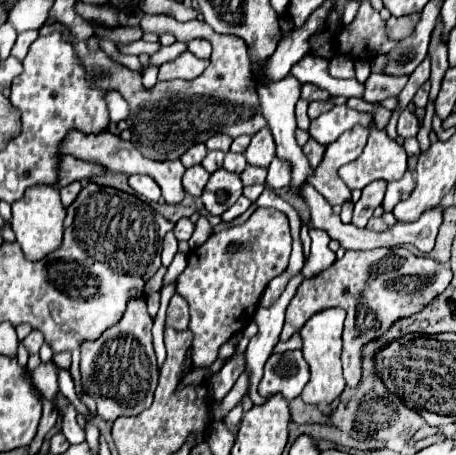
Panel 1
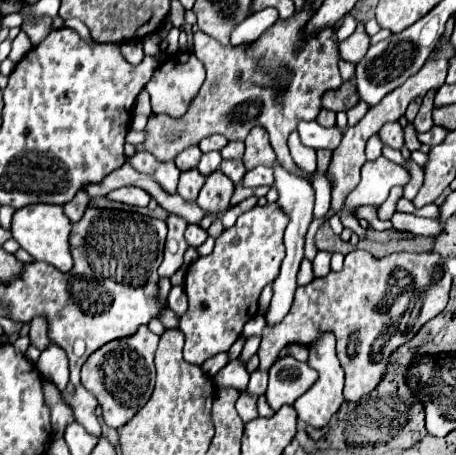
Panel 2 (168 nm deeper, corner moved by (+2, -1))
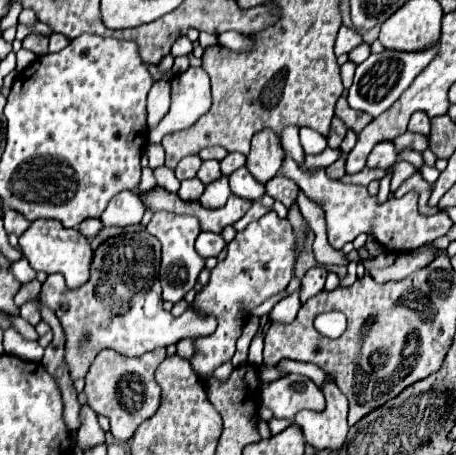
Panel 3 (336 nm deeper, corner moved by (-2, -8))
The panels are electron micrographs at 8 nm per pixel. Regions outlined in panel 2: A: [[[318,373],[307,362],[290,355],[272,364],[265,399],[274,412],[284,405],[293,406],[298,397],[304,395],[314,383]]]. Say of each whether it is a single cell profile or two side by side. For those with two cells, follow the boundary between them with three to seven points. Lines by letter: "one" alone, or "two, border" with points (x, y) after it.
A: one

